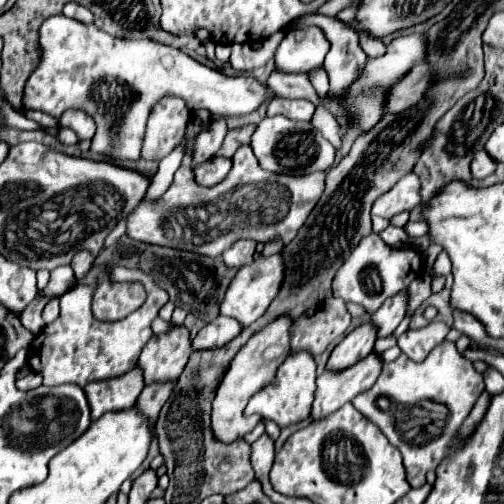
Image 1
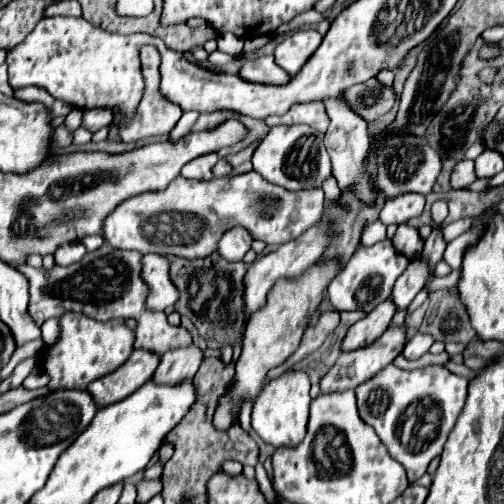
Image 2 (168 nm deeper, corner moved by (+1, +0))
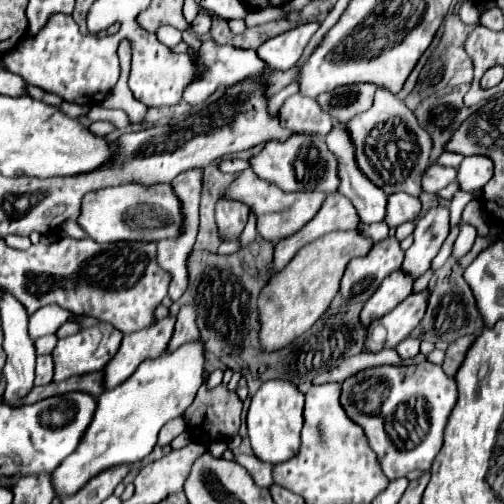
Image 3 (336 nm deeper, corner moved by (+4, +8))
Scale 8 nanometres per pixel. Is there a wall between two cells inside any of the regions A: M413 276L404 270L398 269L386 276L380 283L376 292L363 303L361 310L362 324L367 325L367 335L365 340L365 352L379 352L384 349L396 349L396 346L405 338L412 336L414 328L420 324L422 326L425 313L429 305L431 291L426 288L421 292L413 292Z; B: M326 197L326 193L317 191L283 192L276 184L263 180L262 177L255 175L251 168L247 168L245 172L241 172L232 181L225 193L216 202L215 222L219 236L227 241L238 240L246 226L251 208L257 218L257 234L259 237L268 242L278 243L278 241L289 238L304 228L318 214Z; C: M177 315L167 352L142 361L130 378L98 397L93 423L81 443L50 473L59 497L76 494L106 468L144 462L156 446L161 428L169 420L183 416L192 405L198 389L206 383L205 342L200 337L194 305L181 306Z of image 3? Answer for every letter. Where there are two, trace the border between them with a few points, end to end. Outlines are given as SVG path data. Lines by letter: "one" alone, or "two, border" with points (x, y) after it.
A: two, border (413, 293), (407, 295), (390, 311), (373, 319), (367, 325)
B: two, border (225, 193), (227, 197), (243, 201), (250, 207)
C: two, border (199, 337), (186, 341), (173, 350), (167, 351)

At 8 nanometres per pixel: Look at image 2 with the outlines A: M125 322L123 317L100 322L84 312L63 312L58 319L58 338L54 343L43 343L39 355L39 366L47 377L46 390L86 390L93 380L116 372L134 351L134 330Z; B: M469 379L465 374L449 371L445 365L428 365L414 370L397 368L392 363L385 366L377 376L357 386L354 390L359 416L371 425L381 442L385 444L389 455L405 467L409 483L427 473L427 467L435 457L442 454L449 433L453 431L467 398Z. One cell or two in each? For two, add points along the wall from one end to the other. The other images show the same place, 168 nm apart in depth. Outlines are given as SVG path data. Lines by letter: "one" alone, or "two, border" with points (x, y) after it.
A: one
B: one

